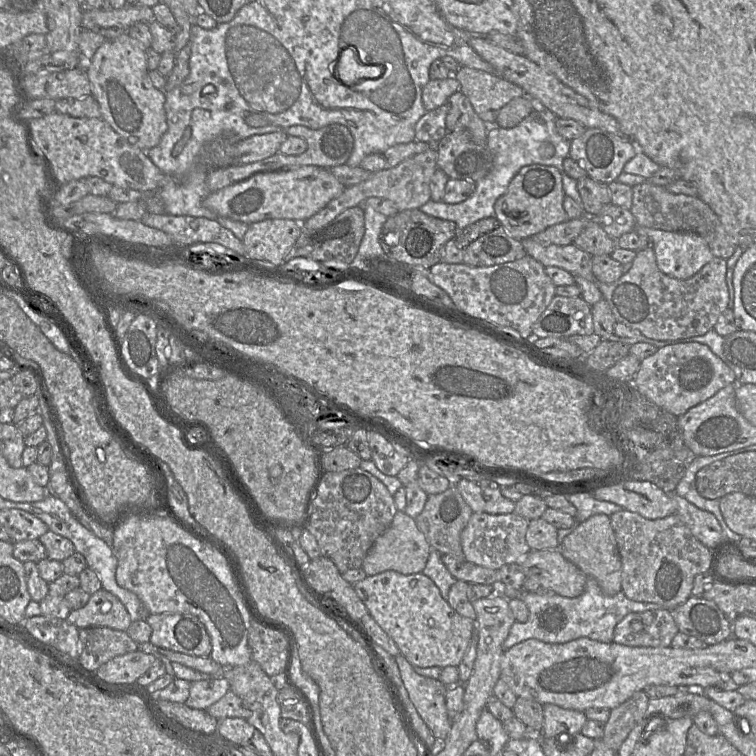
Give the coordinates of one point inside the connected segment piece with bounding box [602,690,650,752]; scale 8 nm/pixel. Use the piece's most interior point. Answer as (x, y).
(624, 718)

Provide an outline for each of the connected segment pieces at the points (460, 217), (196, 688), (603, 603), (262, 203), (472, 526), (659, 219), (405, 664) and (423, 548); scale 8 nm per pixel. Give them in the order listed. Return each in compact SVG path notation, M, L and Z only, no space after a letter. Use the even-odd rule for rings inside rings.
M537 104L526 118L512 128L501 128L496 124L485 123L487 131L486 145L493 158L493 166L490 172L475 182L474 192L463 202L448 204L442 201L434 202L430 199L419 209L428 215L455 222L458 230L462 230L480 219L495 217L494 204L496 200L506 192L510 181L517 172L522 167L531 164L557 168L562 177L565 195L582 205L582 198L577 189L577 180L568 176L564 171L563 162L569 156L570 141L557 132L555 126L557 118L550 110ZM546 143L551 143L555 147L555 153L550 158L542 157L539 152L541 146Z
M224 677L193 681L190 683L190 695L185 704L191 708L206 710L229 690L230 682Z
M587 577L584 592L575 598L560 596L554 592L528 592L523 590L512 598L521 599L528 607L529 617L524 623L515 621L503 643L503 649L527 639L538 639L546 643L565 643L580 637L595 641L613 642L614 628L630 612L645 612L661 609L657 603L636 602L625 596L622 590L613 596L605 595L593 577Z
M302 166L280 173L257 175L247 181L210 193L203 206L217 216L252 224L266 219L288 219L304 223L345 190L330 169Z
M473 512L460 535L465 560L489 569L498 570L505 564L518 563L530 551L525 536L529 520L517 515Z
M645 181L632 187L630 211L636 220L636 225L671 232L692 232L700 235L708 243L714 257L727 260L737 247L726 232L719 217L698 196L674 194L664 186Z
M401 652L395 657L395 661L418 714L434 737L445 741L452 726L452 718L448 715L446 707L448 687L440 679L433 679L416 673L414 667Z
M397 511L389 527L374 541L362 562L362 569L367 576L393 570L401 574L421 573L426 566L431 546L415 523L415 520Z

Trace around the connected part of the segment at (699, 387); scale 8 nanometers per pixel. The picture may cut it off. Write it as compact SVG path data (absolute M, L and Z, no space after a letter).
M697 342L659 348L656 353L640 362L633 382L645 398L677 417L733 383L738 381L727 364L707 345Z

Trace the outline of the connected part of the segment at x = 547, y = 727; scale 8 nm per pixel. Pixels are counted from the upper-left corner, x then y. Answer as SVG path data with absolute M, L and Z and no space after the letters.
M554 704L543 705L544 724L541 733L533 733L539 738L561 739L561 746L567 746L572 738L581 733L582 727L588 720L584 712L564 709Z

